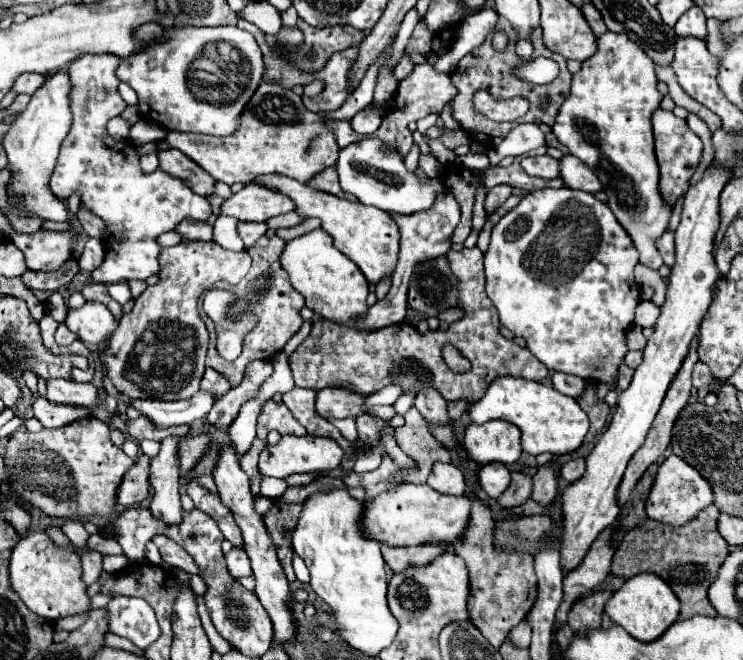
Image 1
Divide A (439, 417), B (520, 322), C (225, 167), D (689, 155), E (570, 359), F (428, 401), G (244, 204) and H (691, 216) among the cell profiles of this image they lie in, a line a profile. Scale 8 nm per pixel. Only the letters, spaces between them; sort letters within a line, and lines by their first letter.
A F
B E
C
D
G
H

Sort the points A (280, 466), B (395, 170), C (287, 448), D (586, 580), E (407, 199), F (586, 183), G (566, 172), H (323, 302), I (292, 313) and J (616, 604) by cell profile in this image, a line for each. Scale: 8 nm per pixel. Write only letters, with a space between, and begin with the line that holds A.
A C
B E
D
F G
H
I
J

